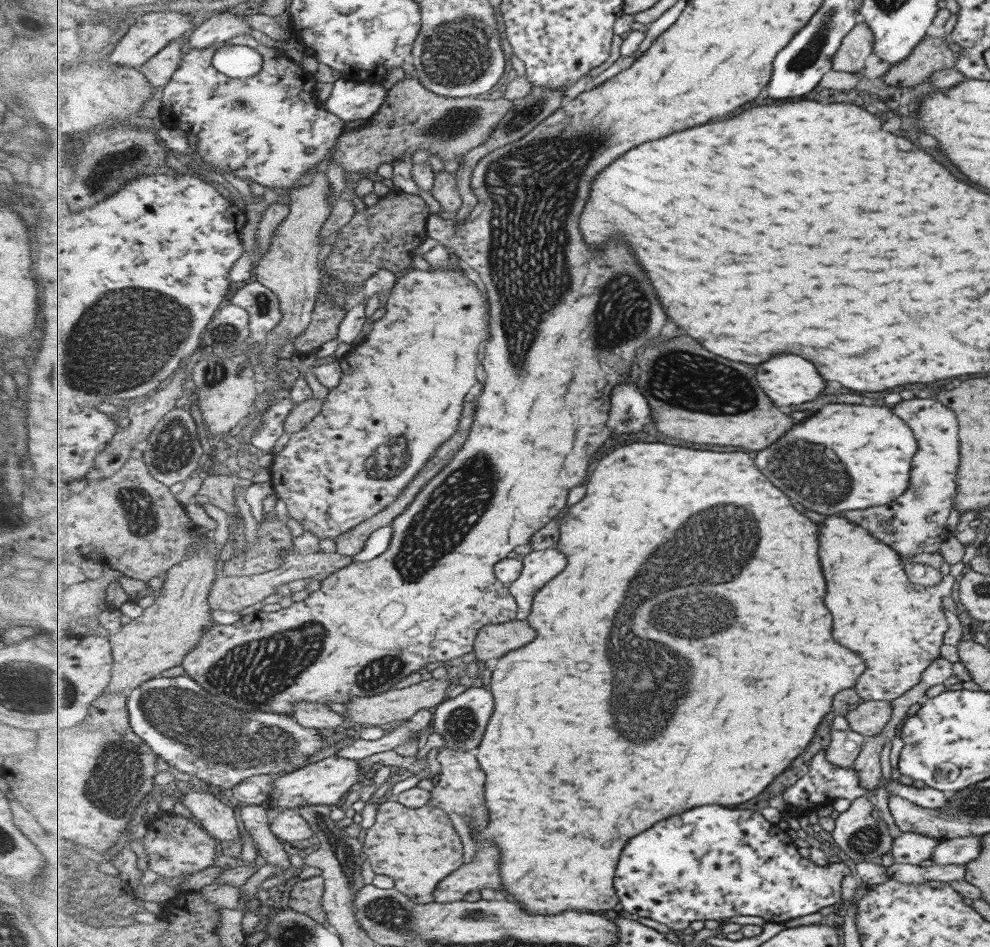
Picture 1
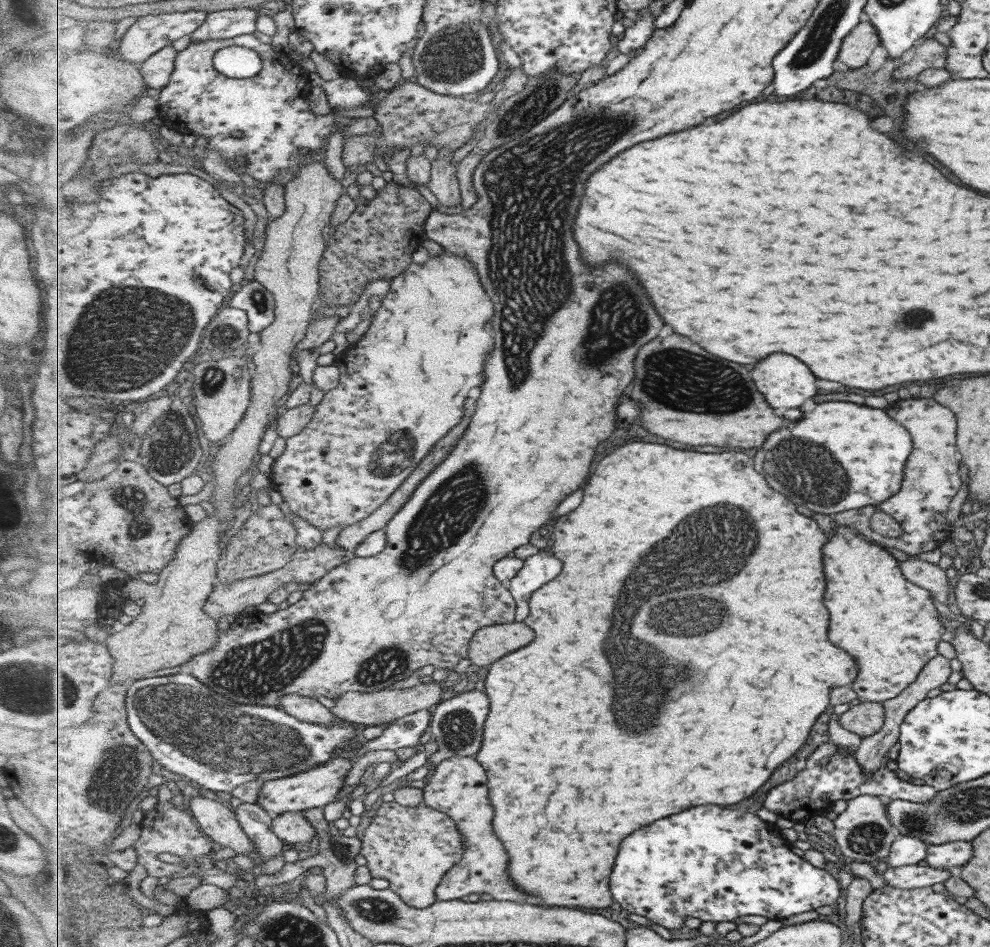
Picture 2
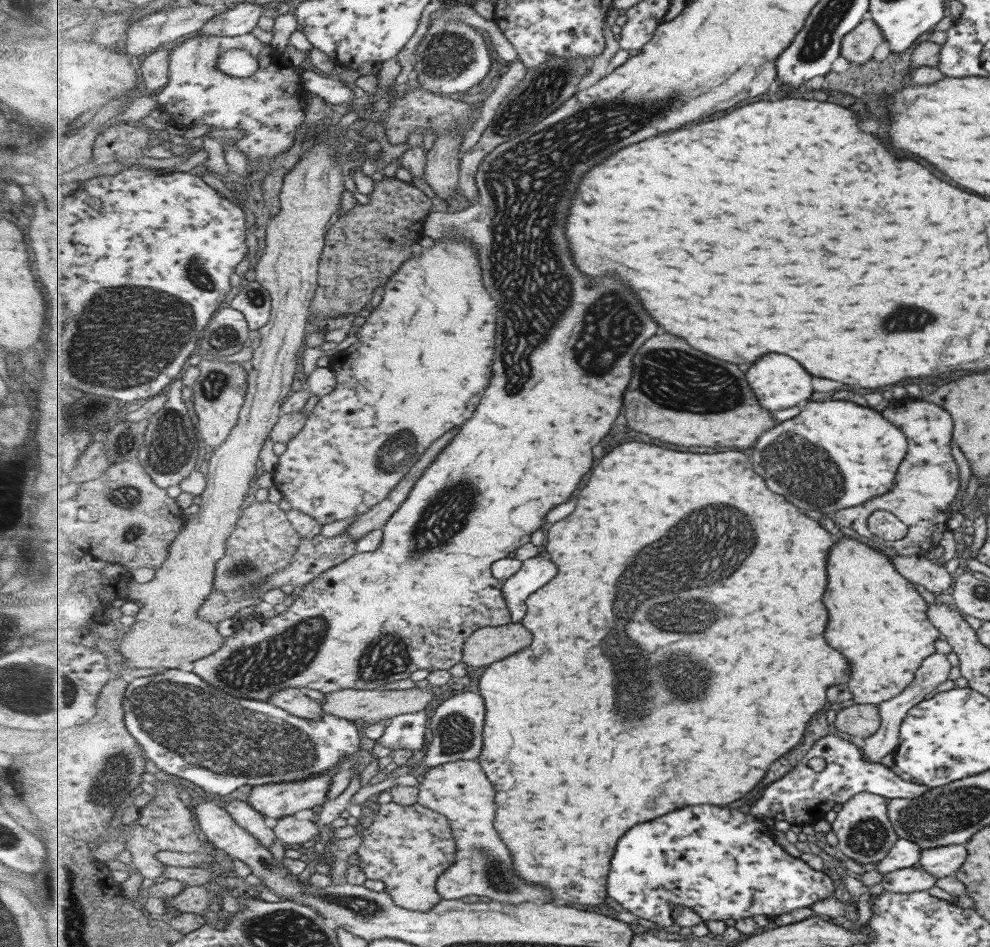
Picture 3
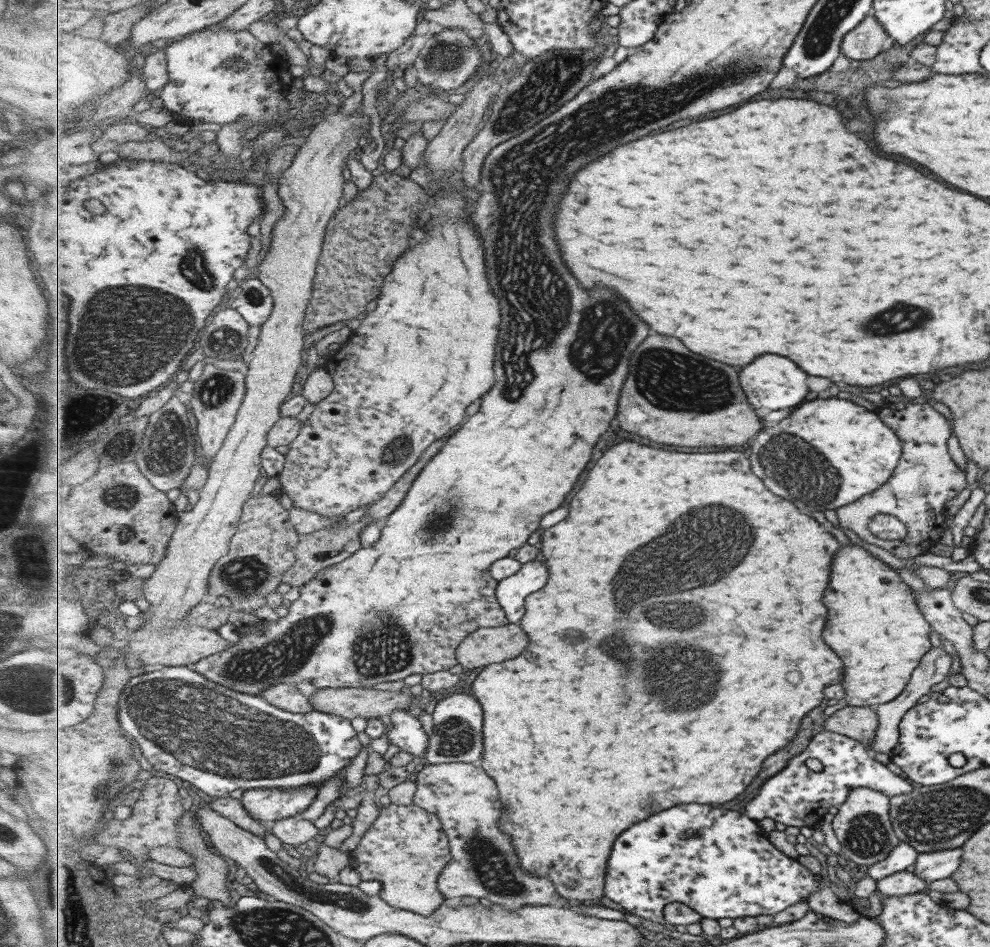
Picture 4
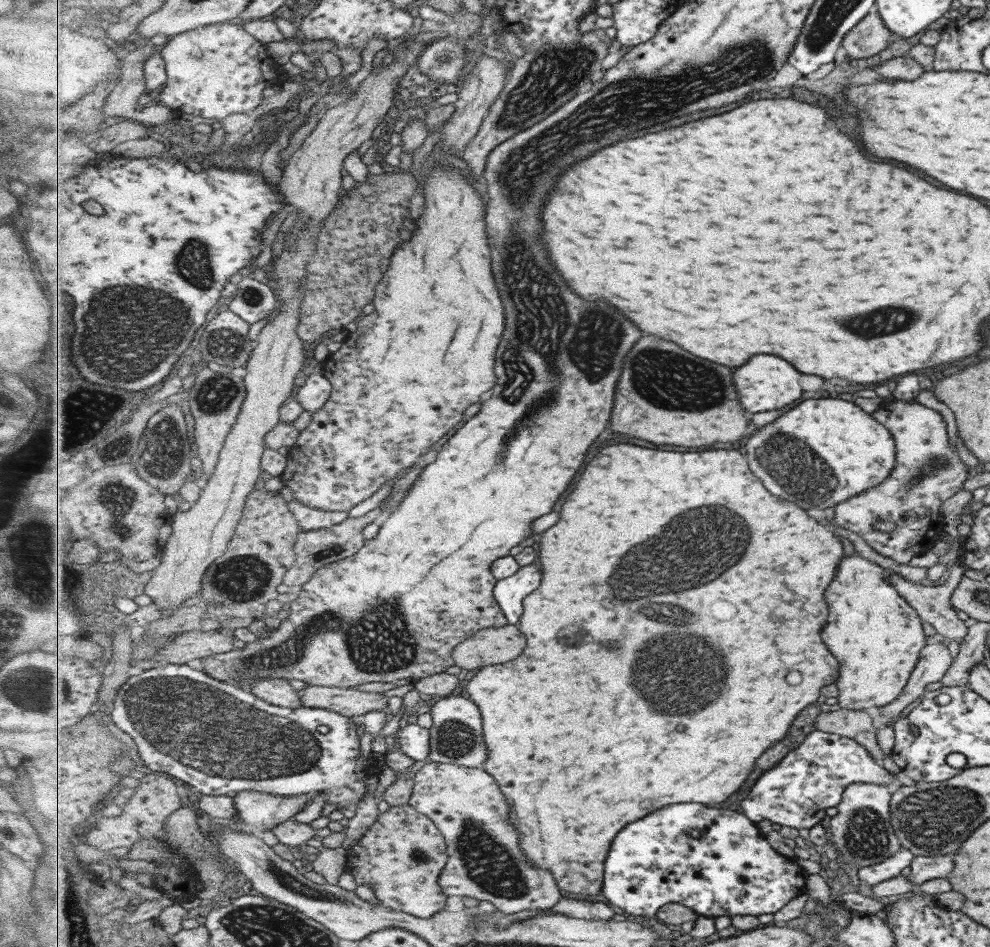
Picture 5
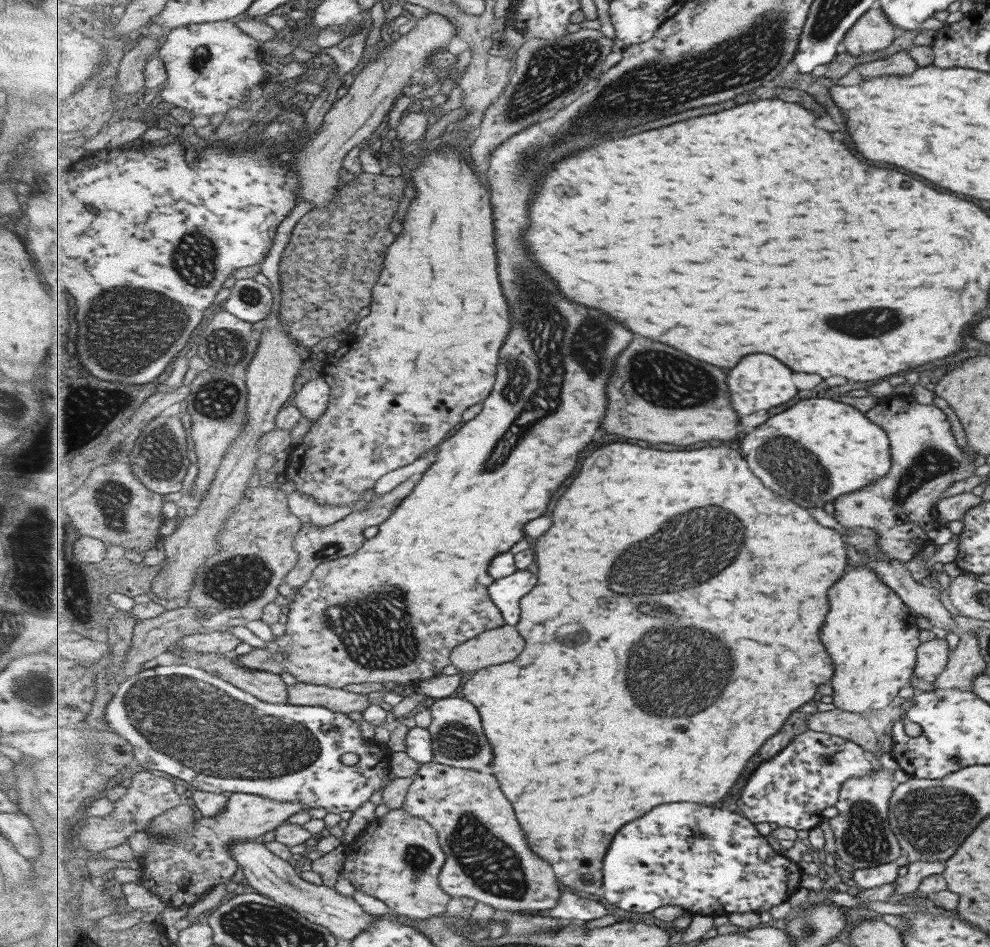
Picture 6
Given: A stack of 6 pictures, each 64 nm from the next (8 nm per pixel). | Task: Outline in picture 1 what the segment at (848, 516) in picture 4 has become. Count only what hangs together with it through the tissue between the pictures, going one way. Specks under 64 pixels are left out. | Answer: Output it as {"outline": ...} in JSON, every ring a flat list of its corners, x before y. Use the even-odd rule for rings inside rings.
{"outline":[[913,398,897,402,891,412,899,416,913,432,917,440,917,452,911,470,911,482,903,496,897,496,881,506,841,511,837,515,861,525,882,543,893,548,900,559,911,558,921,552,939,554,939,546,949,537,945,521,951,510,955,495,955,479,959,466,959,441,957,440,957,420,955,414,943,408,931,398],[883,526,889,526,884,529]]}

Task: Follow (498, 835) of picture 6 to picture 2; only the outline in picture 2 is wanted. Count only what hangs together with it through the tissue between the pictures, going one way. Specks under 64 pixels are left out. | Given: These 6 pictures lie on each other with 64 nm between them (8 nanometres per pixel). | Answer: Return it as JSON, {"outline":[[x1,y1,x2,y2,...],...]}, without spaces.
{"outline":[[455,756,439,763,427,776,425,805,446,813,455,820,461,830,465,852,463,860,455,866,438,887,439,901,461,900,470,894,487,893,497,900,528,902,529,895,517,890,511,878,507,876,507,850,493,832,495,810,489,800,487,774,485,768,474,756]]}

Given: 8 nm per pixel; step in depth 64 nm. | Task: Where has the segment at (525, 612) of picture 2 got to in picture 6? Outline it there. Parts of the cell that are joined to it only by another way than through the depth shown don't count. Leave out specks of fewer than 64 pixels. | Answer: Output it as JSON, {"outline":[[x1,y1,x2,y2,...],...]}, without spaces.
{"outline":[[518,570,507,578,495,579,491,584,491,599,503,613,506,624,516,625,521,620,521,600,539,584,539,576,531,570]]}

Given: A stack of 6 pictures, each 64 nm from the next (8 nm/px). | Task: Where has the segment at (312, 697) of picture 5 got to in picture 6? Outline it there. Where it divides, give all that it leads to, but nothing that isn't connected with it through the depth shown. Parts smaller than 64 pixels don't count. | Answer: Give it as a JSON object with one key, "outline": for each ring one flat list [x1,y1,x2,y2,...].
{"outline":[[297,681,297,684,289,685,287,689,289,689,289,701,295,706,319,705,343,714,362,713,371,706,369,696,340,688]]}

